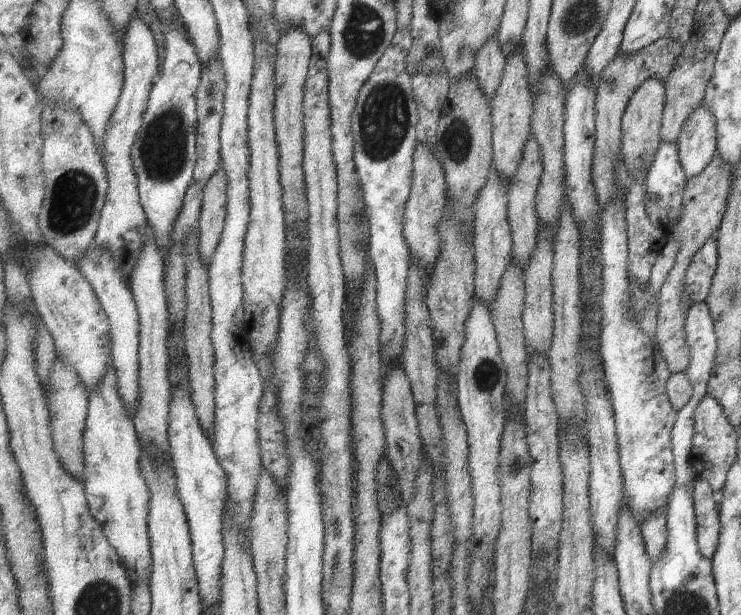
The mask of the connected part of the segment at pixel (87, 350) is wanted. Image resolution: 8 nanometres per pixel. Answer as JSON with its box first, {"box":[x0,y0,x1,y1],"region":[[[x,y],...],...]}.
{"box":[29,246,112,398],"region":[[[41,246],[31,254],[29,260],[33,262],[29,270],[29,284],[41,321],[45,322],[55,340],[58,357],[81,376],[81,382],[91,398],[95,386],[107,374],[107,366],[112,364],[109,316],[84,274],[55,249]]]}

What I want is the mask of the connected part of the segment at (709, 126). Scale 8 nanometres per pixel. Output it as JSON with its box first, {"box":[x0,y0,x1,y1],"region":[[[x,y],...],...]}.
{"box":[677,105,716,178],"region":[[[703,105],[695,108],[677,136],[677,156],[685,178],[701,174],[716,153],[715,118]]]}

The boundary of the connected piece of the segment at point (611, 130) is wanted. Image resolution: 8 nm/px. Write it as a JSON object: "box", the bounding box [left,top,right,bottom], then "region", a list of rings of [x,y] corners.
{"box":[591,37,683,208],"region":[[[665,37],[655,40],[635,52],[635,54],[617,54],[611,60],[603,72],[599,74],[599,80],[595,87],[594,95],[594,156],[593,170],[591,171],[592,186],[594,188],[596,202],[601,208],[605,208],[615,196],[619,196],[619,190],[615,186],[615,160],[620,159],[620,147],[622,140],[622,115],[625,114],[626,104],[630,96],[642,82],[647,79],[665,82],[671,68],[675,66],[675,58],[681,56],[683,43],[675,42]]]}

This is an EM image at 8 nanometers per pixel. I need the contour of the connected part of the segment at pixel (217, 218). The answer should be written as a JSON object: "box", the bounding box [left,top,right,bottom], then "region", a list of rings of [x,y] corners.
{"box":[199,167,228,267],"region":[[[223,167],[209,180],[205,188],[205,202],[201,213],[199,229],[199,252],[208,267],[221,242],[227,218],[228,178]]]}

